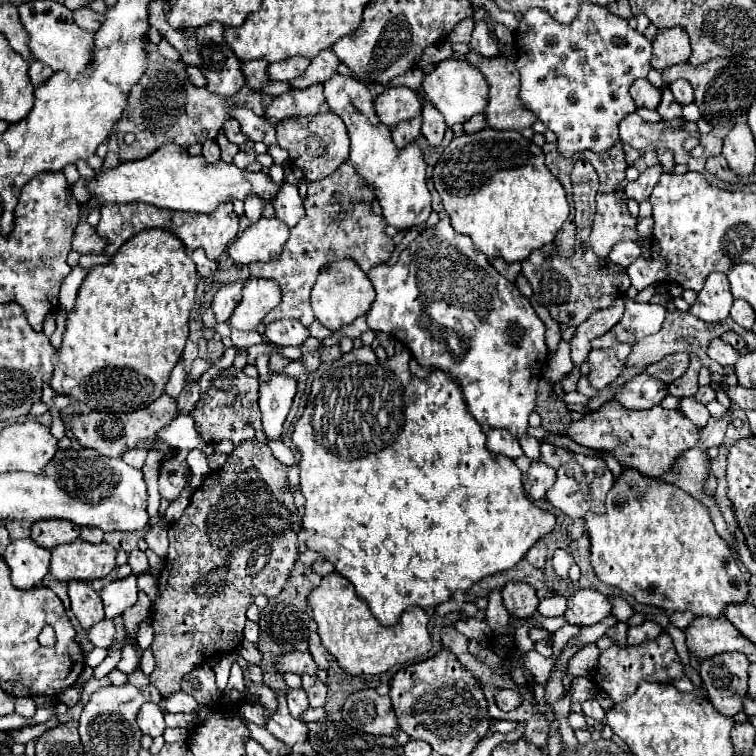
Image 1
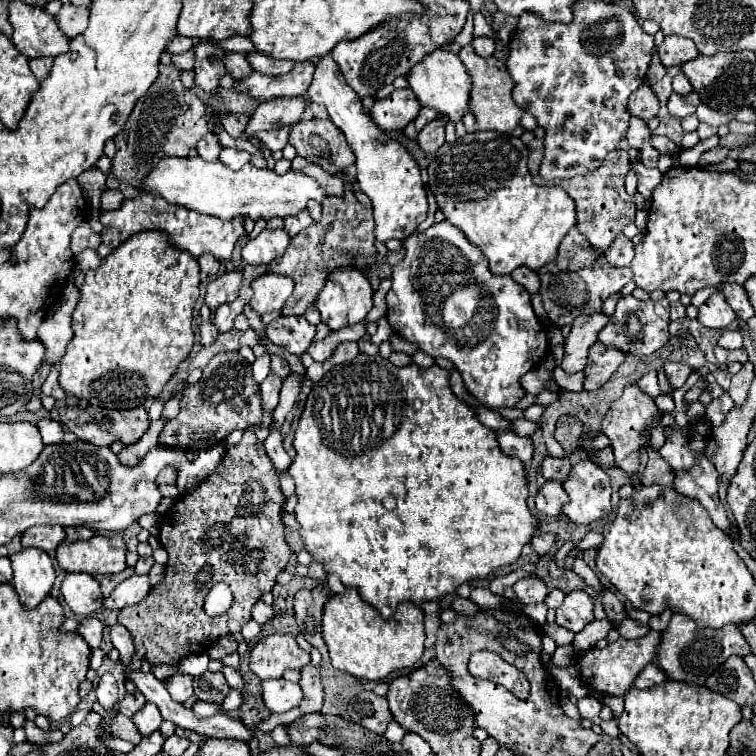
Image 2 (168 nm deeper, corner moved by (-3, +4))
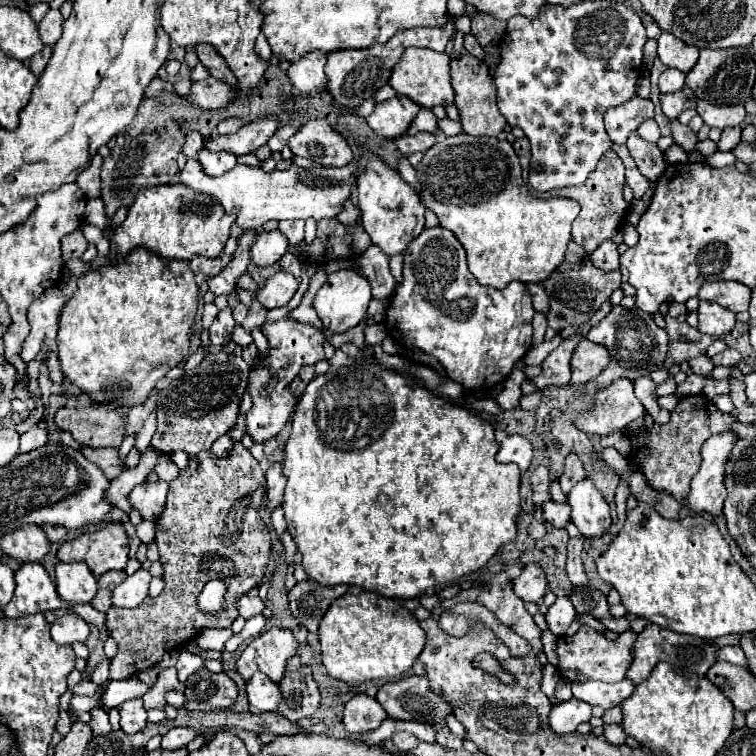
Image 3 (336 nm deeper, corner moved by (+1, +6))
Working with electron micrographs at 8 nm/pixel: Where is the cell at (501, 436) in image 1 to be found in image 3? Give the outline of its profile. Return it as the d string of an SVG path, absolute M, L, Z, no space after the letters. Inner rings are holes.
M508 435L500 443L500 451L496 453L496 459L500 463L516 463L522 471L526 471L532 461L532 445L522 435Z

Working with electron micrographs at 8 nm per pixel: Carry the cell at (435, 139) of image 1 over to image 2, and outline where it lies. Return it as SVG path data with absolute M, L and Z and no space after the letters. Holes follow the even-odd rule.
M442 119L430 121L420 133L418 133L418 145L426 153L434 153L444 145L444 125Z

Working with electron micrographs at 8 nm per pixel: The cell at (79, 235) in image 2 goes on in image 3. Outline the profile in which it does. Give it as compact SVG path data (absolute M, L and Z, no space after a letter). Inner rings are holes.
M80 225L74 233L62 237L62 257L64 257L64 261L68 261L72 257L82 257L86 247L88 247L88 241L86 241L86 237L82 233L82 225Z

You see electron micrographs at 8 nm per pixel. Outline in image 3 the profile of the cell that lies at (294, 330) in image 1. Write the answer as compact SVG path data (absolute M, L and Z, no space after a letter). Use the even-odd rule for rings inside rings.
M280 319L274 323L264 323L262 333L270 343L270 353L268 357L264 355L254 363L254 373L250 373L250 379L248 379L248 389L252 393L254 405L248 413L246 433L252 435L256 443L268 441L270 437L280 433L280 429L288 421L288 415L294 407L294 397L288 391L288 383L298 375L298 369L302 365L314 365L316 361L324 359L322 345L326 341L324 335L316 327L294 321L294 319Z

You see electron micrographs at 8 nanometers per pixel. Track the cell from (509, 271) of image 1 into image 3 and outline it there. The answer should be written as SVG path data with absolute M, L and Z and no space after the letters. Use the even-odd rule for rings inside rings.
M526 285L530 295L532 295L532 301L534 301L534 309L540 311L540 313L548 313L548 295L544 291L542 285Z

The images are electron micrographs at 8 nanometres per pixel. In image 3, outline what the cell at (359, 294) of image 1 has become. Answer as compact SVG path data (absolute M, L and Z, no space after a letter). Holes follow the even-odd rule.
M340 269L340 271L334 271L328 275L328 281L316 293L314 307L316 307L316 313L318 313L320 321L324 323L324 327L328 327L334 333L344 333L352 327L356 327L364 319L370 299L372 299L370 283L352 269Z

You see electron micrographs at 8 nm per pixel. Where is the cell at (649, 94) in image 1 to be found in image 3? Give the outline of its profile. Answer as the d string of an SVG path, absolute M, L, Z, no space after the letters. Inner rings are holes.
M634 95L630 101L608 109L604 113L604 123L606 123L606 131L612 143L624 145L628 135L636 131L642 121L652 119L652 117L654 117L652 101Z

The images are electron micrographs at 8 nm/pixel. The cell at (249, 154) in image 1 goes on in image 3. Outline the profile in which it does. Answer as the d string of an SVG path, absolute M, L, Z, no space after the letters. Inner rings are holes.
M202 149L202 153L198 153L198 161L208 175L222 175L236 165L234 153L210 153L208 149Z

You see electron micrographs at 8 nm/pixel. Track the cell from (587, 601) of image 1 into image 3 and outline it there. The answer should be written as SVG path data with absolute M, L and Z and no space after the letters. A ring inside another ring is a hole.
M558 597L556 603L548 609L546 613L546 621L548 621L548 627L554 635L562 637L566 635L568 627L572 625L572 621L576 619L576 613L574 613L574 605L568 597Z

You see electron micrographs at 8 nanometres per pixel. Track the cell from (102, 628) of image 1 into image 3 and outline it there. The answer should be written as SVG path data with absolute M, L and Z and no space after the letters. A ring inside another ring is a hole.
M70 613L64 617L58 617L50 631L52 639L58 645L74 645L74 643L86 643L90 635L90 625L82 621L82 617Z

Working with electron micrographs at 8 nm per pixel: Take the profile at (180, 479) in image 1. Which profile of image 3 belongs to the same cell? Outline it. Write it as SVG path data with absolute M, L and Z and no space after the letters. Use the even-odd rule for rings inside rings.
M160 457L158 463L156 463L156 473L162 481L170 483L170 481L174 481L174 477L178 477L180 469L176 467L176 463L170 457Z

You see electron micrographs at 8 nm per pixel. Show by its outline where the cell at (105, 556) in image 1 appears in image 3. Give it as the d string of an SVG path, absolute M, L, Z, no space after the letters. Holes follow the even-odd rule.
M120 523L106 525L94 533L84 533L72 541L64 541L58 549L62 563L82 561L94 577L110 569L124 569L128 561L128 537Z

